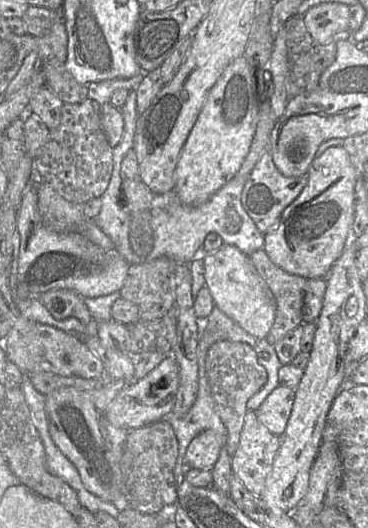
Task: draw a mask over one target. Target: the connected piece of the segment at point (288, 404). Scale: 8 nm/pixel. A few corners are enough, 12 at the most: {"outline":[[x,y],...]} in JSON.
{"outline":[[278,385],[255,411],[259,422],[281,436],[295,388]]}

